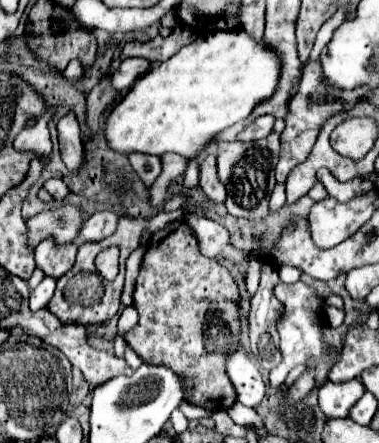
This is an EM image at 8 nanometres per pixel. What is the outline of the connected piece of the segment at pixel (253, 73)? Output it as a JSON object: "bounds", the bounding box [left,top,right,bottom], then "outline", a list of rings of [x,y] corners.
{"bounds":[104,30,280,188],"outline":[[[244,30],[214,32],[208,36],[202,36],[194,40],[192,44],[182,46],[174,56],[170,56],[160,66],[148,70],[130,88],[130,92],[108,114],[104,136],[108,140],[108,146],[120,154],[144,152],[144,154],[162,156],[164,152],[176,152],[176,154],[192,158],[194,162],[190,162],[184,174],[184,186],[196,188],[198,186],[198,162],[196,160],[202,156],[204,146],[214,136],[218,136],[224,128],[246,120],[252,108],[260,100],[270,98],[270,94],[274,94],[274,88],[278,86],[278,74],[280,74],[278,54],[266,48],[262,42],[258,44]]]}

